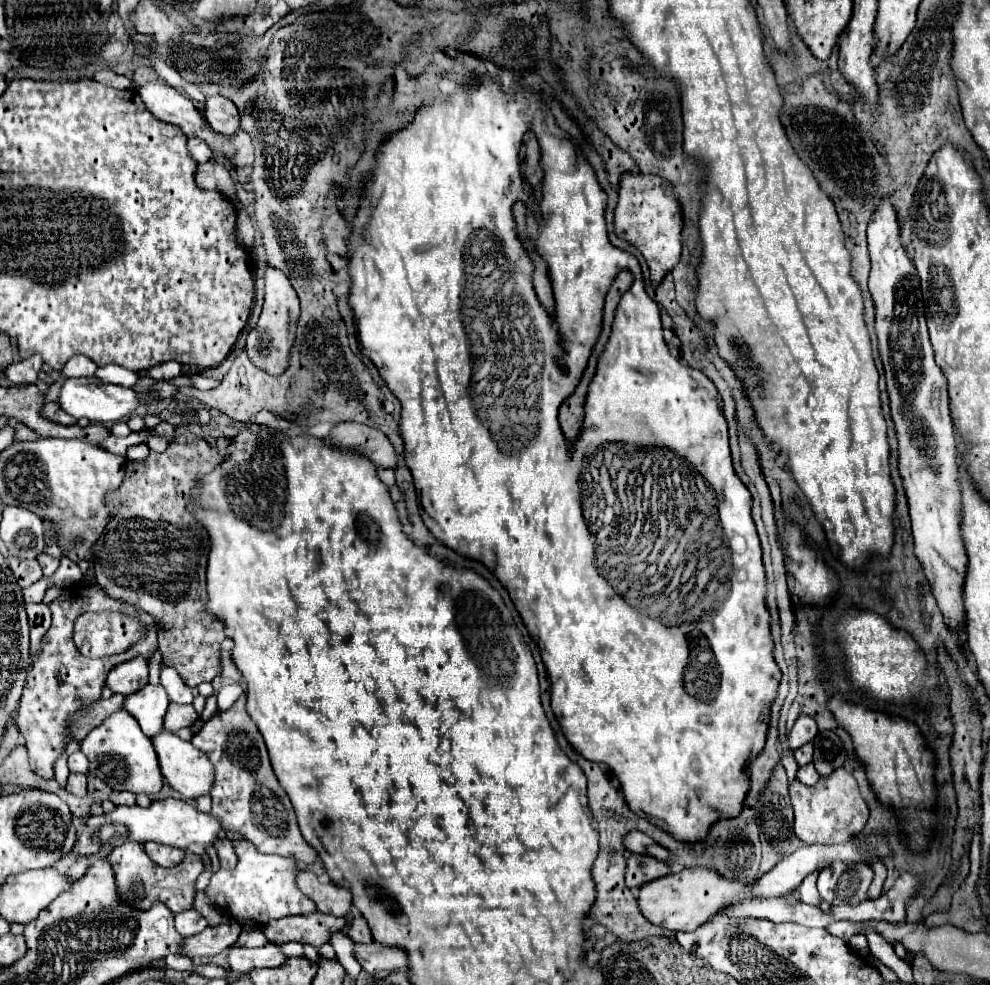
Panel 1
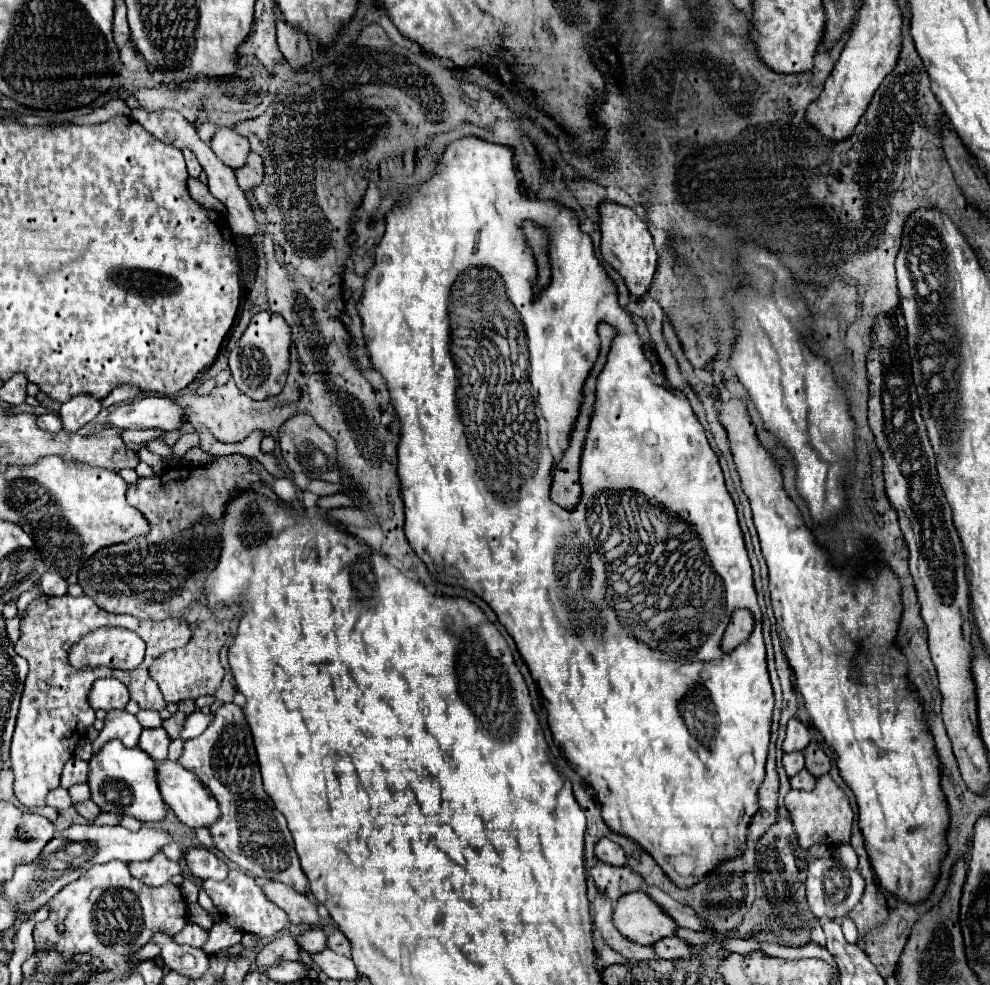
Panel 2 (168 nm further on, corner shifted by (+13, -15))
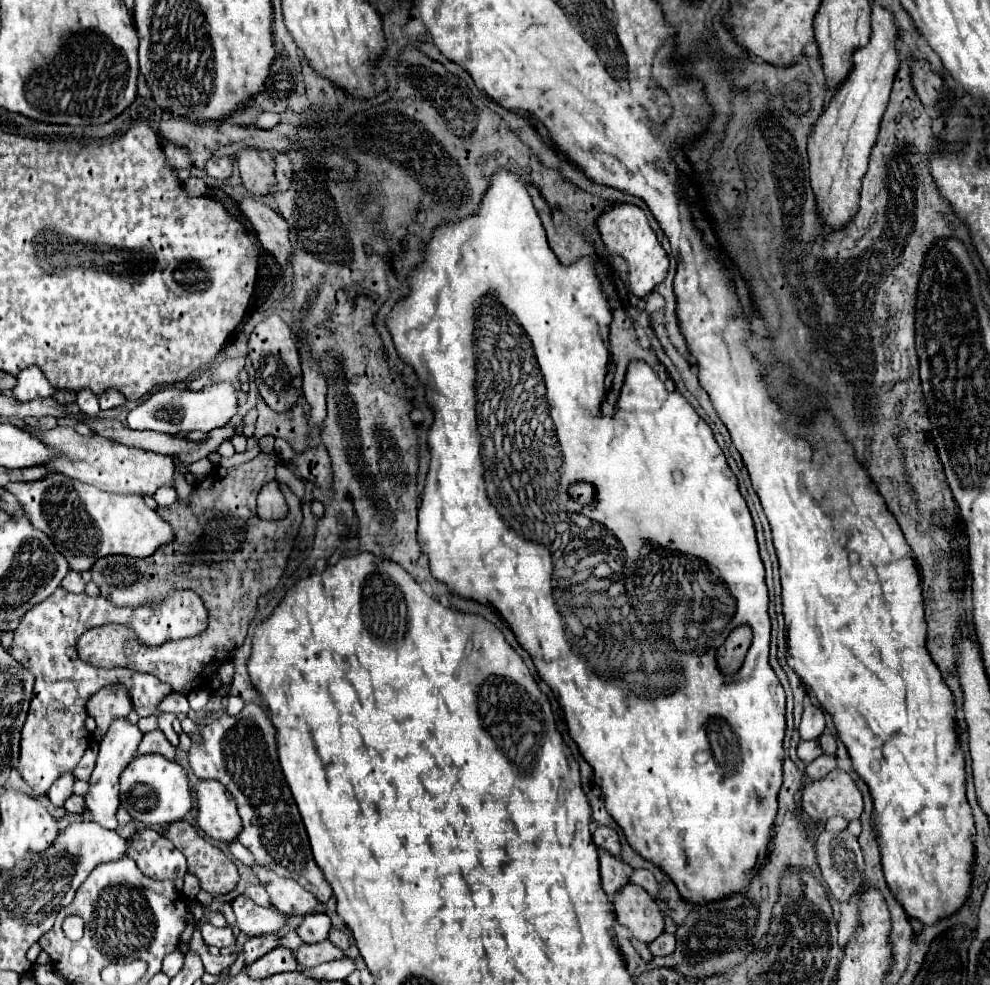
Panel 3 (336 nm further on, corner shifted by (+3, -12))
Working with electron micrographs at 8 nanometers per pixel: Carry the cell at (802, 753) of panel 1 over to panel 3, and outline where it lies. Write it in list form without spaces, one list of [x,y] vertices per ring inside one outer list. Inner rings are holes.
[[[801,741],[799,747],[797,747],[797,755],[799,755],[799,759],[801,759],[805,765],[809,765],[811,761],[815,761],[821,753],[823,753],[823,751],[821,751],[821,747],[819,747],[817,741]]]

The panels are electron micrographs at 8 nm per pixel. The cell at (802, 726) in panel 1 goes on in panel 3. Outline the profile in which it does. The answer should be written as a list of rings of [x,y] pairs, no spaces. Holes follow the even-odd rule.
[[[807,703],[805,711],[803,711],[803,719],[799,725],[799,735],[803,741],[811,741],[811,739],[819,739],[819,735],[825,729],[825,717],[823,711],[811,703]]]

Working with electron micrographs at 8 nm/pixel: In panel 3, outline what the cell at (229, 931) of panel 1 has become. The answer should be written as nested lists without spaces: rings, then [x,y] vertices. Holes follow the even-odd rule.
[[[237,897],[231,903],[233,911],[237,913],[237,927],[241,933],[255,937],[265,933],[275,933],[287,923],[287,915],[279,913],[277,909],[265,909],[255,905],[249,897]]]

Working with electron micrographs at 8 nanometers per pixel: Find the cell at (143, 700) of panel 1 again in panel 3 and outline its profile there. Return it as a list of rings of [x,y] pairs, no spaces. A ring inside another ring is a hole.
[[[123,717],[123,719],[111,721],[109,731],[105,733],[105,737],[99,743],[99,757],[97,757],[95,771],[89,779],[91,787],[89,787],[89,793],[85,795],[85,803],[87,803],[87,811],[91,813],[91,819],[107,829],[117,829],[115,811],[119,807],[119,773],[123,771],[127,761],[131,761],[131,757],[135,755],[139,743],[141,743],[141,737],[143,737],[141,729]]]

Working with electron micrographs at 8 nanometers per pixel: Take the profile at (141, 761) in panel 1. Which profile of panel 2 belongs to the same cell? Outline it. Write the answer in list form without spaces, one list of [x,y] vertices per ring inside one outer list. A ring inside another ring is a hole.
[[[113,740],[109,744],[105,744],[105,748],[93,756],[89,760],[91,768],[89,768],[89,788],[91,788],[91,800],[103,810],[103,812],[115,812],[119,816],[133,816],[139,822],[161,822],[167,814],[167,804],[159,792],[159,784],[157,784],[157,762],[145,754],[139,748],[125,748],[119,740]]]

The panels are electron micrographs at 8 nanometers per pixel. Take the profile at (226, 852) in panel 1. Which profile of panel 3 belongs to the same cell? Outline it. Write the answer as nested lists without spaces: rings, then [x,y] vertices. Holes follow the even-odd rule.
[[[177,821],[177,823],[171,823],[167,829],[165,829],[165,837],[173,841],[173,845],[187,857],[187,863],[189,863],[189,873],[195,875],[203,887],[203,891],[209,891],[211,895],[225,895],[229,893],[237,881],[239,881],[239,875],[237,875],[237,867],[231,859],[227,859],[227,855],[213,847],[207,839],[203,839],[195,827],[191,827],[189,823],[185,821]]]

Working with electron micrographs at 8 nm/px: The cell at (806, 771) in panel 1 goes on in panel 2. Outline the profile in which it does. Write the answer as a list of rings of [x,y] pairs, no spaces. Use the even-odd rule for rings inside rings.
[[[803,768],[797,776],[791,778],[791,788],[795,788],[795,790],[813,790],[815,782],[817,782],[815,776],[811,776],[811,772],[807,768]]]

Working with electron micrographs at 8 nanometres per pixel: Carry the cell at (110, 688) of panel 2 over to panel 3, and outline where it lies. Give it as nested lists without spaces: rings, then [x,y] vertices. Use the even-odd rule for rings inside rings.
[[[119,683],[107,685],[99,693],[95,693],[87,701],[87,711],[97,721],[94,734],[95,739],[100,741],[107,729],[109,729],[109,723],[115,717],[127,717],[131,709],[133,709],[131,697],[129,697],[127,689],[123,685],[119,685]]]

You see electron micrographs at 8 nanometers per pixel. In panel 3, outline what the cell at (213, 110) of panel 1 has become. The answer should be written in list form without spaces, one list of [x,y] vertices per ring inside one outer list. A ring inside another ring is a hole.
[[[243,149],[243,153],[237,155],[239,171],[245,189],[251,195],[263,195],[273,193],[273,153],[259,153],[257,149]]]

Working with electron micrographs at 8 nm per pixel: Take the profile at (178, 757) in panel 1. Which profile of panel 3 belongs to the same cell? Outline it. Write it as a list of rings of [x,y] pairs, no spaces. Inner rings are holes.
[[[199,779],[193,785],[193,795],[197,799],[197,823],[205,833],[223,843],[237,839],[241,817],[231,793],[219,781]]]

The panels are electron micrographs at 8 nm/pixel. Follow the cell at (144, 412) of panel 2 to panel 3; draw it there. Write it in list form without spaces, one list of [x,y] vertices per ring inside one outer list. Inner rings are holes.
[[[219,383],[205,387],[201,391],[187,391],[177,387],[165,387],[157,393],[153,393],[151,399],[143,401],[135,409],[131,409],[127,417],[127,425],[131,429],[151,429],[157,433],[189,433],[189,431],[213,431],[217,427],[223,427],[233,415],[237,413],[237,397],[229,383]]]

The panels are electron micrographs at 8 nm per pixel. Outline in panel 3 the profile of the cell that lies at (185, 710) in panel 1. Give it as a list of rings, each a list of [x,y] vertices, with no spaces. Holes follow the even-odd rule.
[[[161,729],[145,733],[145,737],[143,737],[137,753],[161,753],[167,759],[175,759],[175,747],[167,741],[167,737],[163,735]]]

